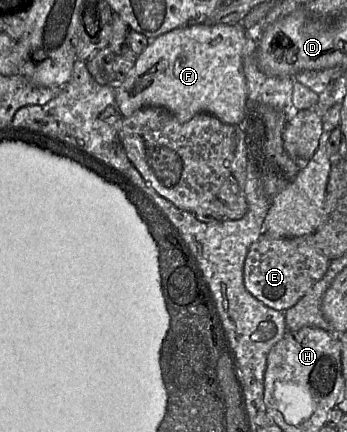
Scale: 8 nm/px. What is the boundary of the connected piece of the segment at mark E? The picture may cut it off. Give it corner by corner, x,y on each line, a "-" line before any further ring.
263,233
247,253
243,281
246,290
266,306
285,312
326,274
331,260
316,246
314,235
275,239

